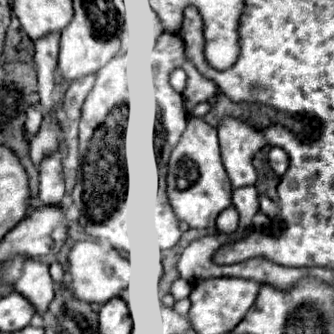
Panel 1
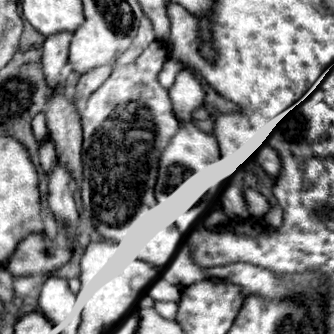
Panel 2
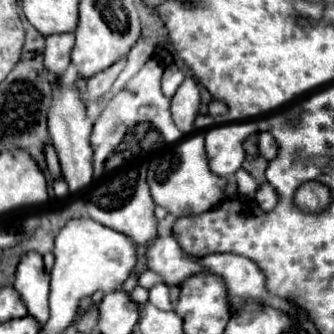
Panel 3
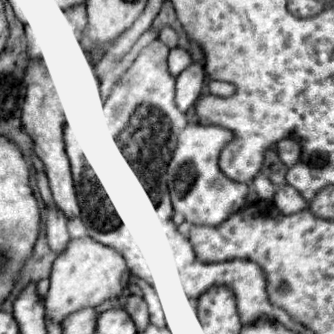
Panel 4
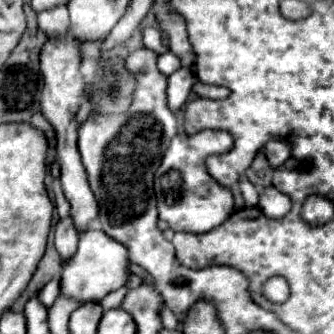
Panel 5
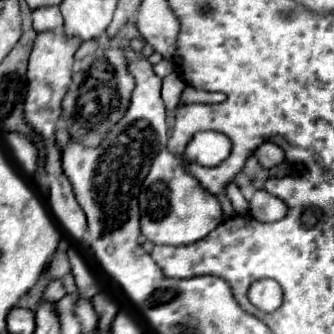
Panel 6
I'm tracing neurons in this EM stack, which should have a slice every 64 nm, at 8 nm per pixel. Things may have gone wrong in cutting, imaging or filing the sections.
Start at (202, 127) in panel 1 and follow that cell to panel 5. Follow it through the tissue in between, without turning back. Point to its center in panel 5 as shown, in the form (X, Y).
(191, 202)

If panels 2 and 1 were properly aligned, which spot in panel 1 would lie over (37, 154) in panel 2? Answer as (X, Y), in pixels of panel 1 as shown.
(33, 158)

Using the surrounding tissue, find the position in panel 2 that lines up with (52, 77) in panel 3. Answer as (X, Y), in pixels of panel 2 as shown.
(51, 67)

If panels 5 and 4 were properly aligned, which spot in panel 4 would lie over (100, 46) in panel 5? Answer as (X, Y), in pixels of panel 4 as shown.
(117, 39)

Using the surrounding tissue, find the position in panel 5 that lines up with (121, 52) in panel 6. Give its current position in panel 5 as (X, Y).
(134, 43)

